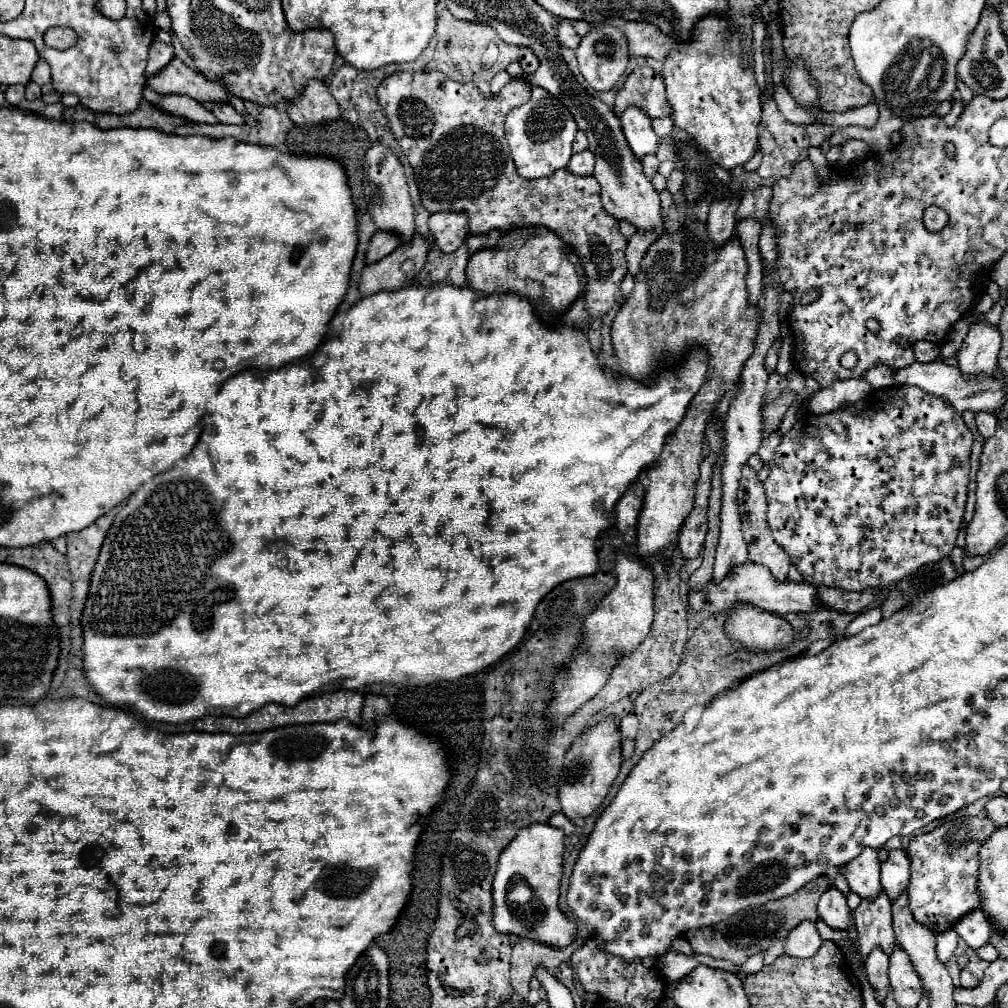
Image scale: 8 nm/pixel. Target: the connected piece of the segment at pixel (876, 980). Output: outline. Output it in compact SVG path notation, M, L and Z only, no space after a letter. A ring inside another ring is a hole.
M875 948L865 962L865 970L867 970L867 978L871 982L871 986L875 988L875 994L879 1000L885 998L887 988L889 988L889 980L887 980L887 968L889 968L889 956L885 952L881 952L879 948Z

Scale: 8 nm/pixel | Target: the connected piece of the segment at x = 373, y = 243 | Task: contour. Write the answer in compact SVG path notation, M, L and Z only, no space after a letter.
M375 232L369 240L369 246L367 246L367 254L365 254L365 262L367 264L373 264L373 262L379 262L381 258L385 258L389 252L393 252L395 248L399 246L399 238L391 232Z

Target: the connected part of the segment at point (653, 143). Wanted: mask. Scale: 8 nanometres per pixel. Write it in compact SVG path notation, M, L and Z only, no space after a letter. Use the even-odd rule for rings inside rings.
M627 108L621 116L621 128L633 154L641 160L643 156L657 152L657 136L651 128L651 118L639 108Z

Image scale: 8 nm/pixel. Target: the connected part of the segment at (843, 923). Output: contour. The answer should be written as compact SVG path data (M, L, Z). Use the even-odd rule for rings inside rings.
M831 886L819 898L819 918L823 918L825 924L831 928L843 930L851 926L851 916L849 916L849 906L845 902L845 894L841 894L835 886Z

